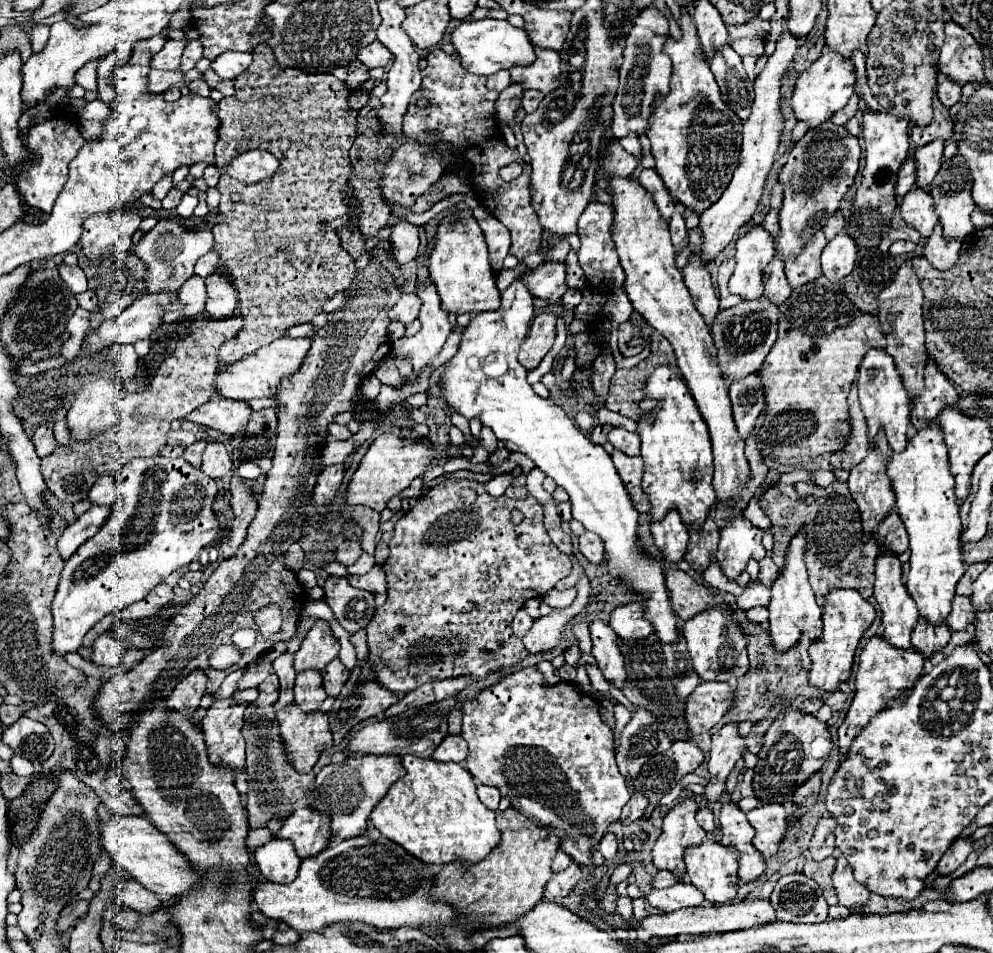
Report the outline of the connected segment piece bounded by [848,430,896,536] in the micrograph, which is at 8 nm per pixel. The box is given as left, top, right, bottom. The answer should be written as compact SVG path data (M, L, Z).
M878 430L876 434L876 442L870 446L866 458L852 466L850 470L850 478L848 478L848 488L852 498L856 500L858 508L860 508L860 518L862 518L862 528L864 528L864 536L874 532L876 526L888 516L888 512L892 510L894 504L894 492L892 492L892 484L890 478L886 476L886 460L890 458L890 446L886 442L886 434L882 434L882 430Z

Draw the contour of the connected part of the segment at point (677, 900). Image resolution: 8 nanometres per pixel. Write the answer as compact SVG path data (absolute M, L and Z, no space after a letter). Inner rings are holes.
M678 882L664 890L650 890L648 894L640 892L636 884L630 884L627 894L630 898L646 898L654 908L660 908L664 912L676 912L680 908L698 906L704 902L702 892L694 884L686 884L686 882Z

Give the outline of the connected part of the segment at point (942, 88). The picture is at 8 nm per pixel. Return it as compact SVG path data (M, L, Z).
M942 78L940 86L938 86L938 98L944 106L954 106L962 96L962 86L958 86L958 82L950 82L950 78Z

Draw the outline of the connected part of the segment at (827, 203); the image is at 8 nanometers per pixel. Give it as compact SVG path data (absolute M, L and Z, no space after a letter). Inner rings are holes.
M826 122L808 130L790 150L778 180L784 186L784 200L780 208L780 234L776 238L776 252L782 262L794 260L812 236L822 230L828 218L840 208L840 200L854 184L858 172L860 146L844 126Z

